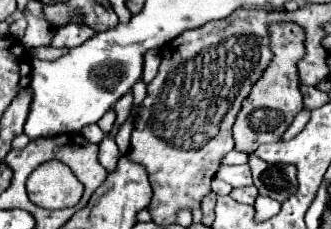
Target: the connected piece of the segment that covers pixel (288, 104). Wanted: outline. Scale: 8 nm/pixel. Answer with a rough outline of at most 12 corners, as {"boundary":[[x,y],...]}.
{"boundary":[[271,23],[273,59],[243,99],[235,149],[275,143],[303,109],[305,31]]}

